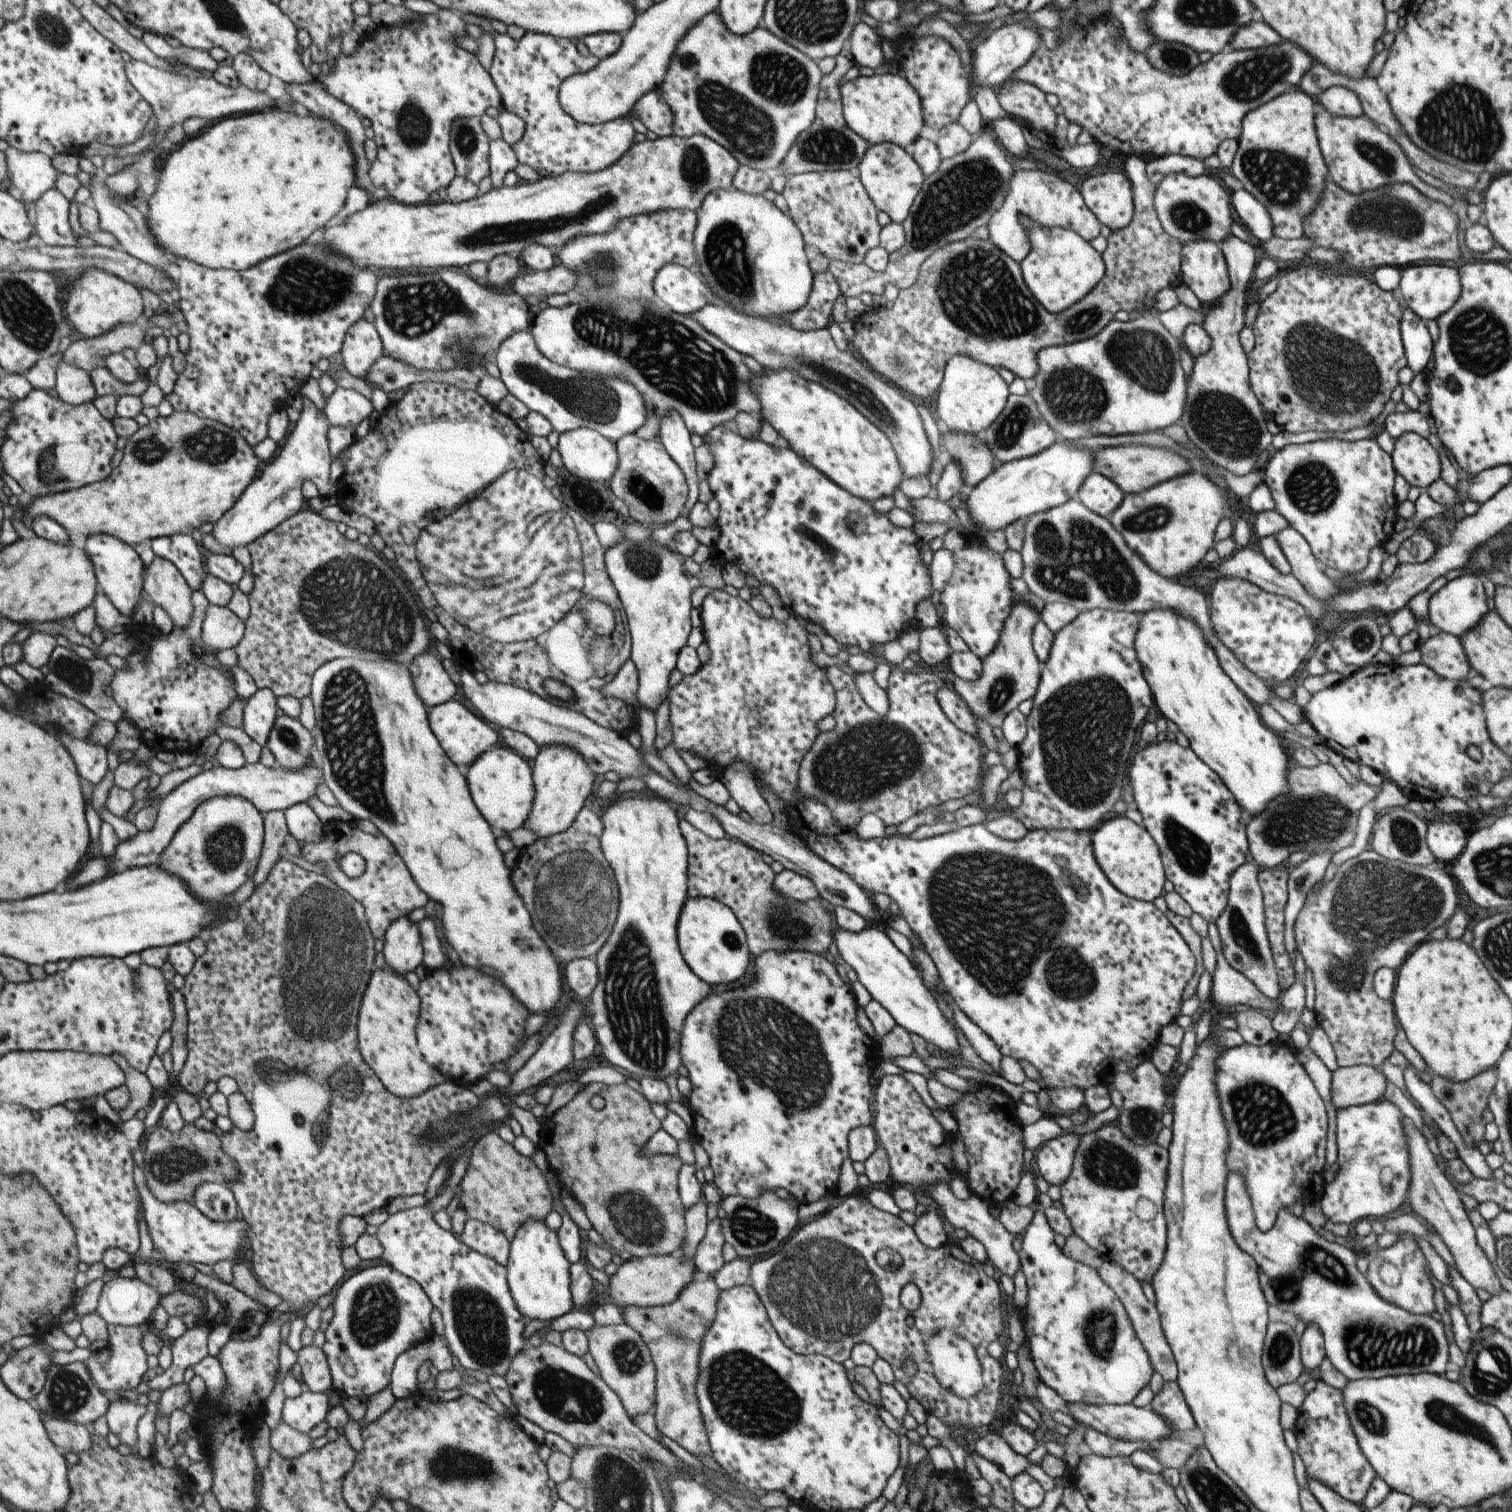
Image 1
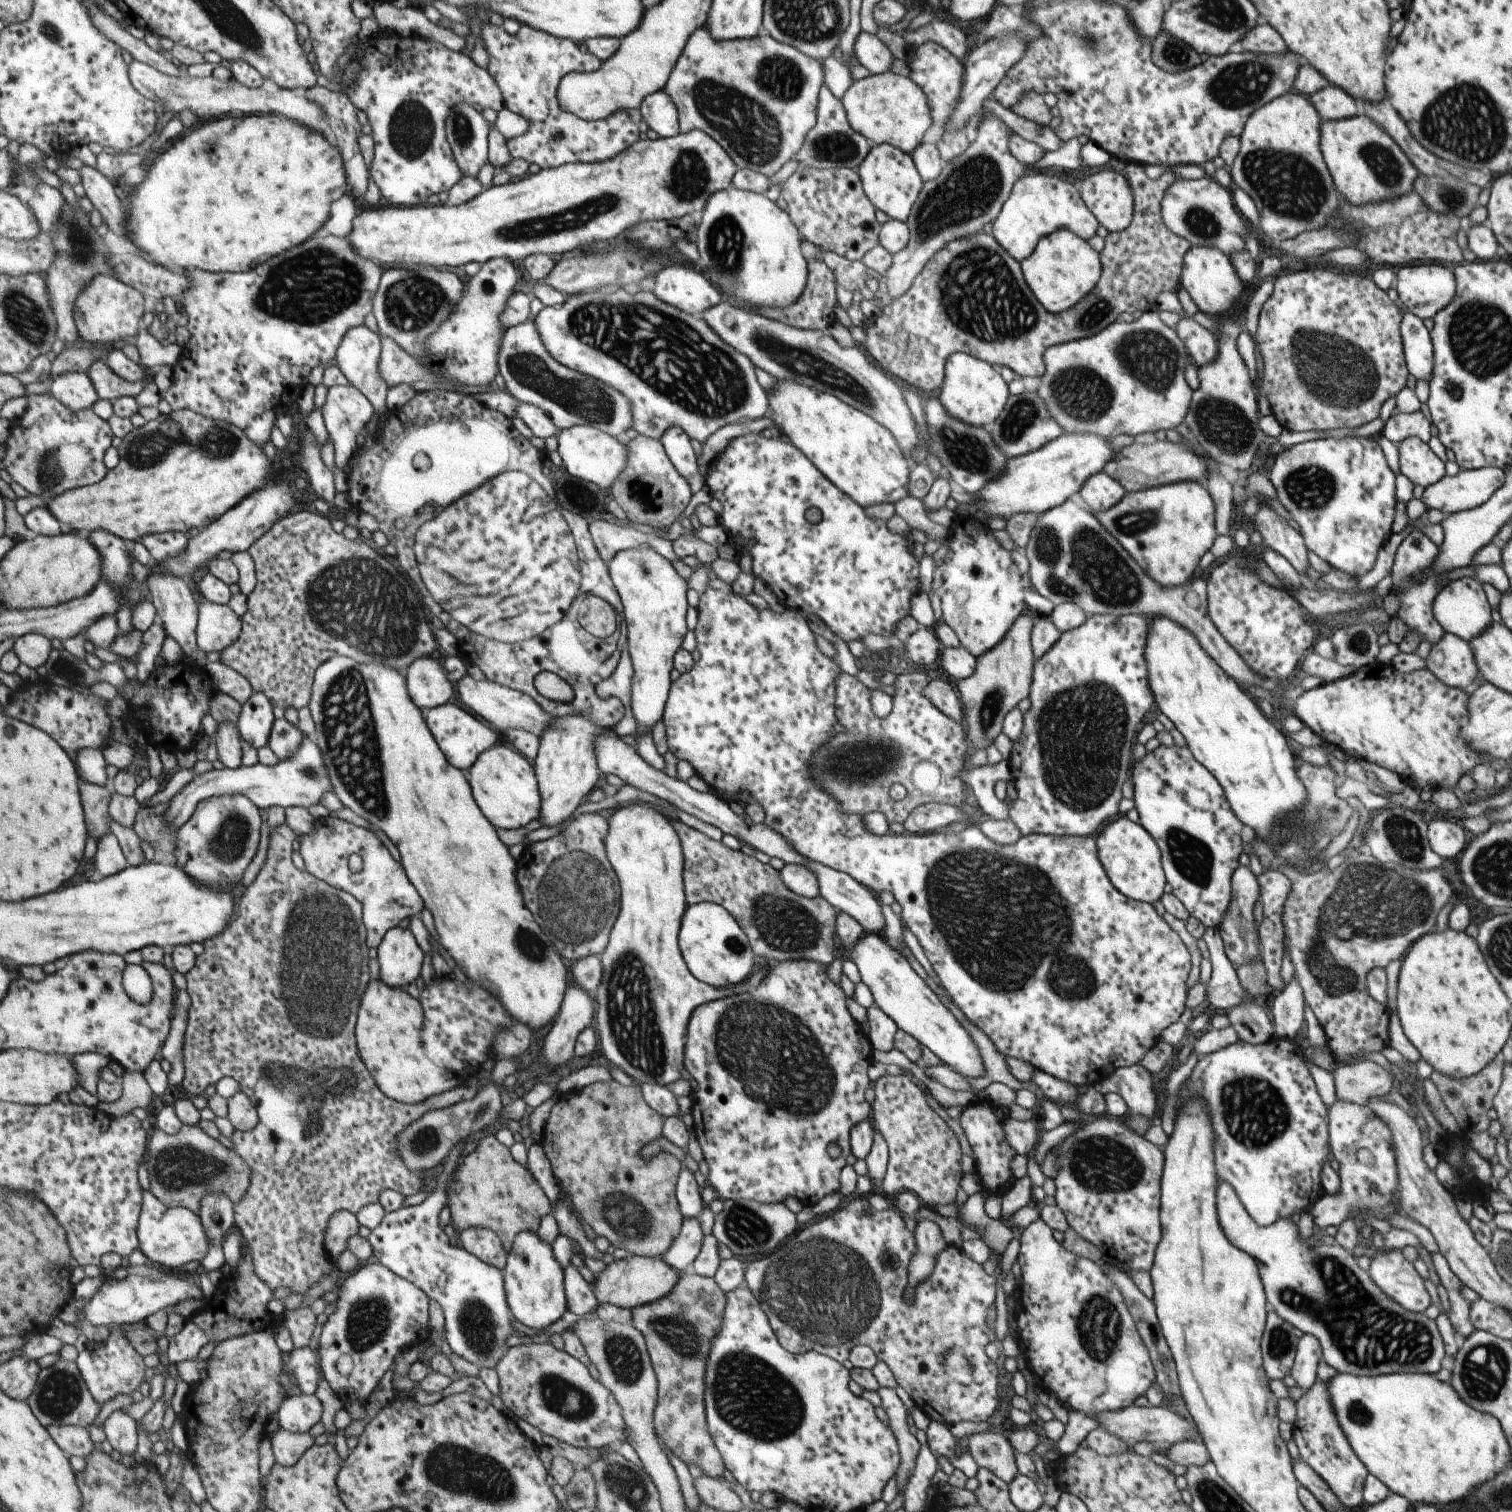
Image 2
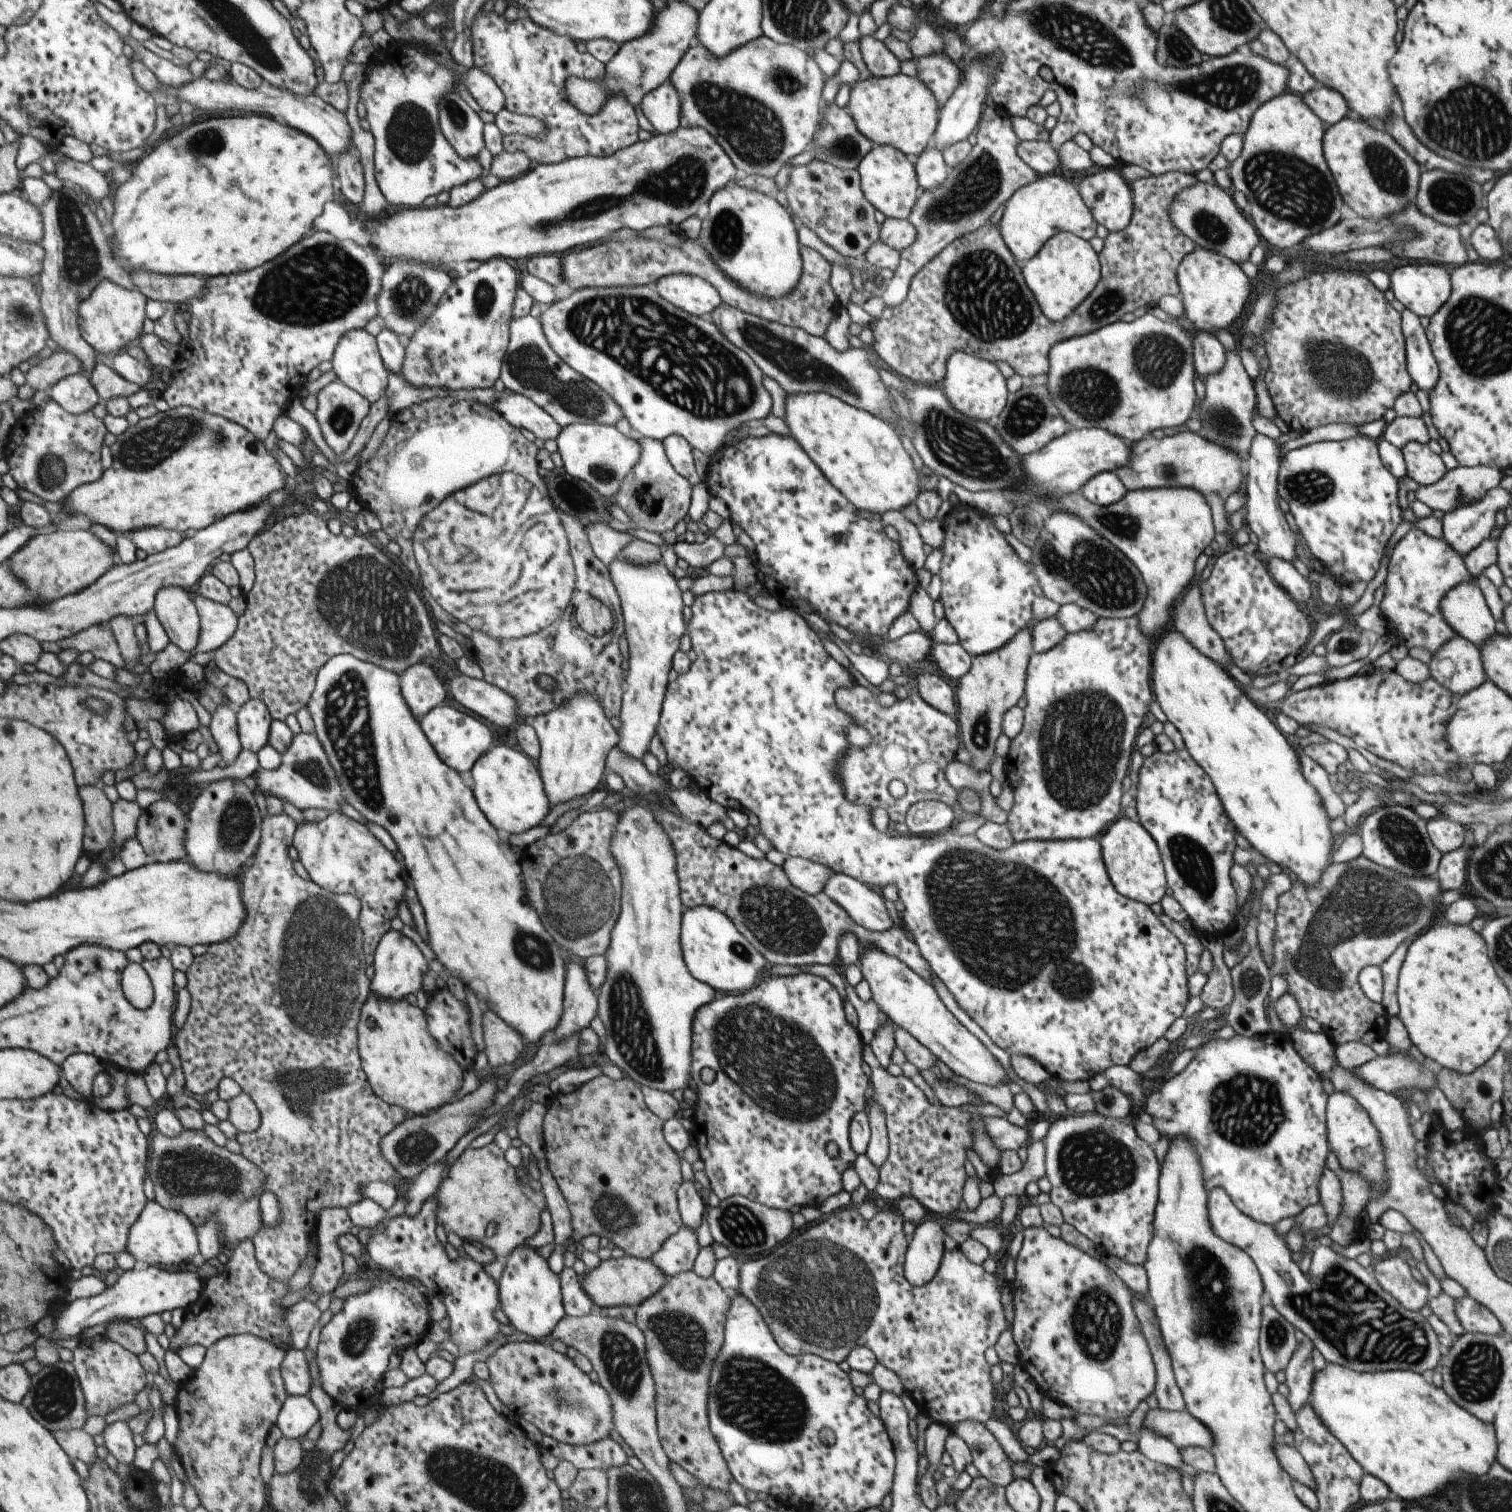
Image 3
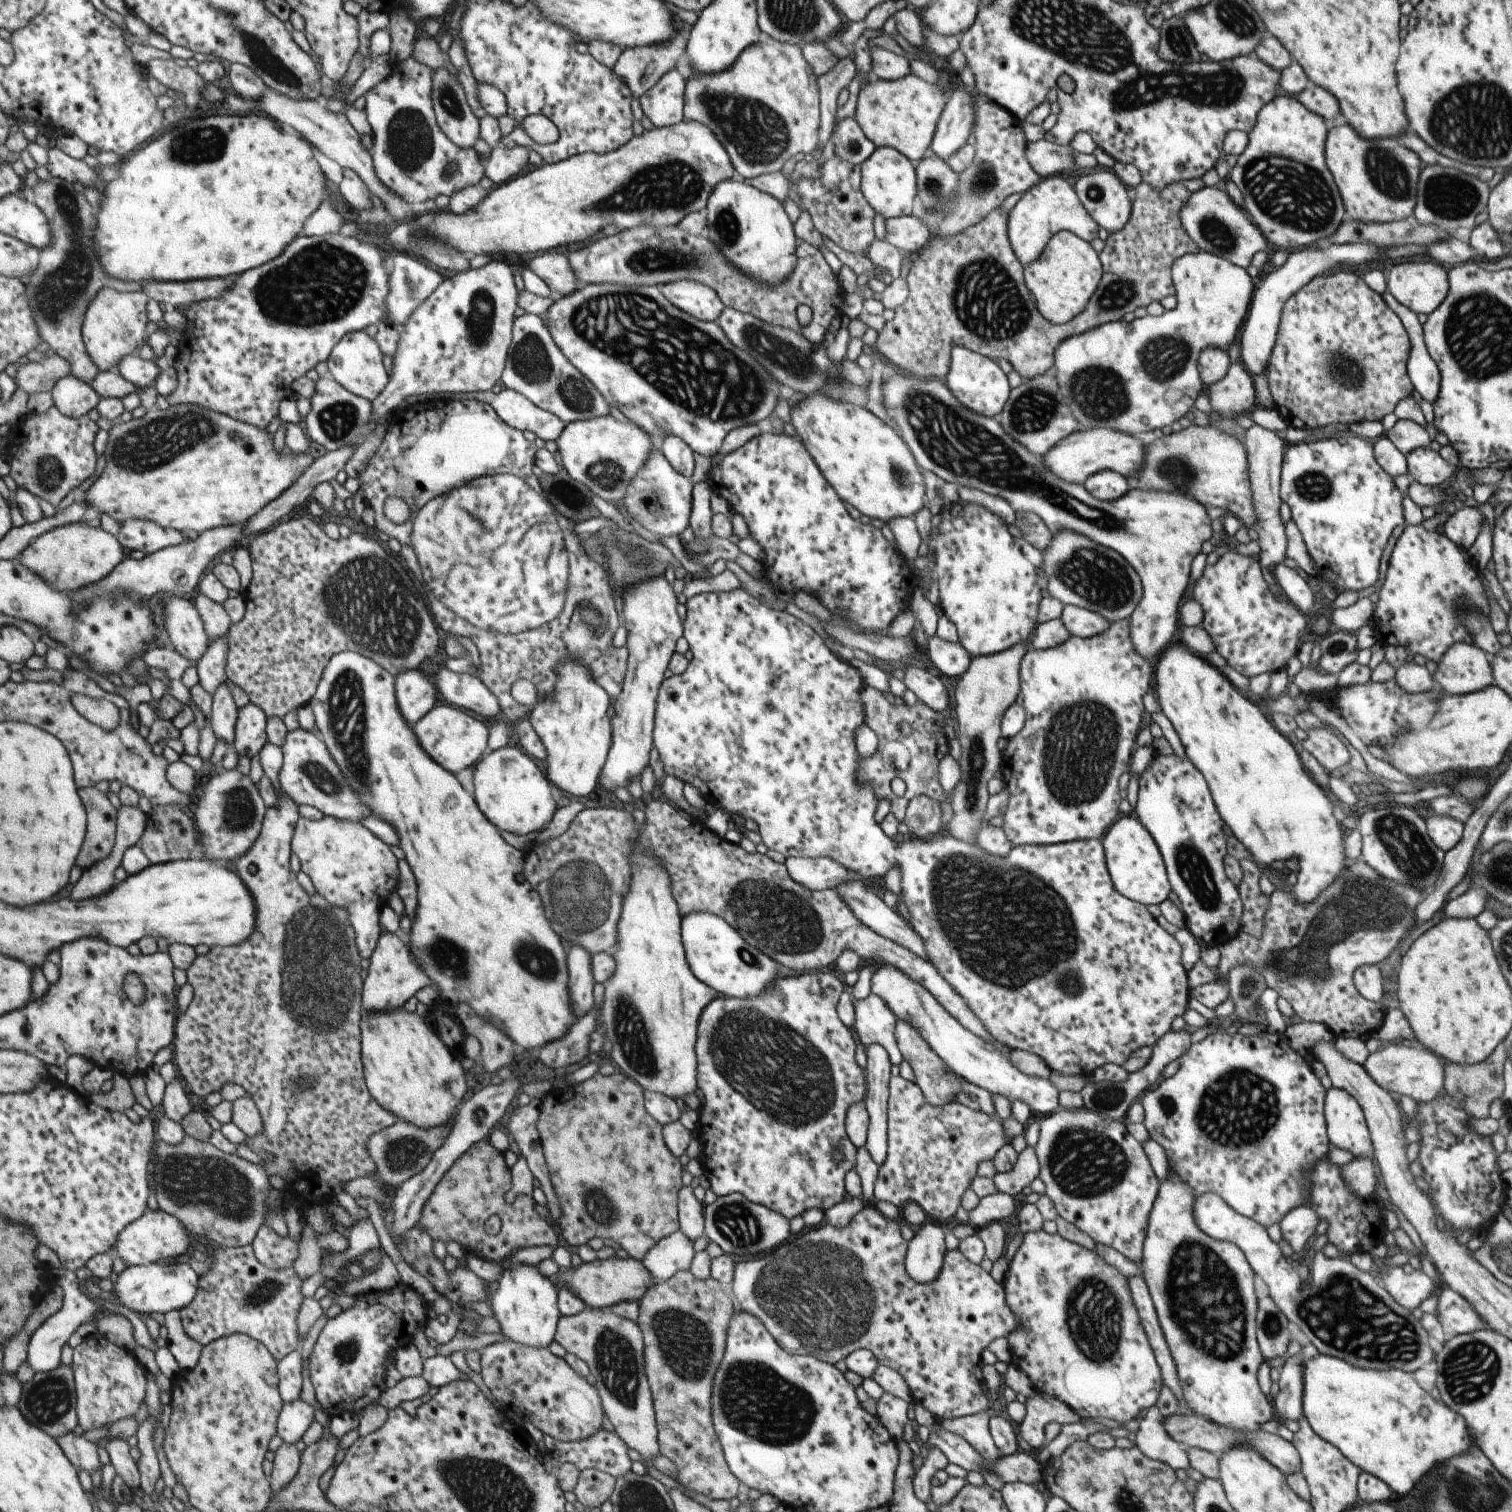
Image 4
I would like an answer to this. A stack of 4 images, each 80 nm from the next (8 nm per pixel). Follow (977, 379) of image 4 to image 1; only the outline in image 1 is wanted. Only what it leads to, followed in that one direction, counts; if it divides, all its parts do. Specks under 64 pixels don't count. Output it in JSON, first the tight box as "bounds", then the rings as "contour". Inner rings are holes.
{"bounds":[933,356,1010,434],"contour":[[[951,356],[944,367],[942,381],[934,398],[937,398],[933,416],[940,419],[951,432],[977,434],[985,431],[1002,412],[1010,393],[997,369],[976,362],[967,356]]]}

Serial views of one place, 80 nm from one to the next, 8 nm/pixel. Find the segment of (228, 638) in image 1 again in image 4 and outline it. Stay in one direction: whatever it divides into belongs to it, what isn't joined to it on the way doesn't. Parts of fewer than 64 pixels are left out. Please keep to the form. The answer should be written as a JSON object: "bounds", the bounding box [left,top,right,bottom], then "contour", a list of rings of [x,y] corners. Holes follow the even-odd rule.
{"bounds":[194,593,232,646],"contour":[[[196,593],[194,601],[206,626],[209,646],[217,639],[227,637],[232,627],[232,618],[224,604],[211,600],[208,596]]]}

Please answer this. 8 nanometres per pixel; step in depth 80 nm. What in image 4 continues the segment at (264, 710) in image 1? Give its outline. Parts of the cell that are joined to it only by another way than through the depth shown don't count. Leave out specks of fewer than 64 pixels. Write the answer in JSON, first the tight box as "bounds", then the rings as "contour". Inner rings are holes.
{"bounds":[235,703,268,758],"contour":[[[255,703],[239,709],[235,750],[239,756],[255,758],[268,743],[268,714]]]}

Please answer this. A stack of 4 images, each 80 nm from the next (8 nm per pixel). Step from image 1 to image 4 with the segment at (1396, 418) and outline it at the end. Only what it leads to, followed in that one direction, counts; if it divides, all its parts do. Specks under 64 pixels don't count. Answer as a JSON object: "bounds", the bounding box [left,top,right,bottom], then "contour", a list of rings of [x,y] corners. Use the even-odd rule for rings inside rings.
{"bounds":[1385,419,1430,455],"contour":[[[1397,419],[1385,436],[1406,455],[1411,449],[1427,447],[1430,439],[1426,428],[1407,419]]]}

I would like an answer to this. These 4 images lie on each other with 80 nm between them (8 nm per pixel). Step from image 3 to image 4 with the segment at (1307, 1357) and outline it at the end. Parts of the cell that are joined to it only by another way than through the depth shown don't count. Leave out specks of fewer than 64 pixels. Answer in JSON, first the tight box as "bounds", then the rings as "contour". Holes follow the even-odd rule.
{"bounds":[1270,1356,1305,1421],"contour":[[[1290,1356],[1279,1368],[1277,1394],[1270,1398],[1278,1420],[1297,1421],[1302,1415],[1303,1363],[1305,1358]]]}

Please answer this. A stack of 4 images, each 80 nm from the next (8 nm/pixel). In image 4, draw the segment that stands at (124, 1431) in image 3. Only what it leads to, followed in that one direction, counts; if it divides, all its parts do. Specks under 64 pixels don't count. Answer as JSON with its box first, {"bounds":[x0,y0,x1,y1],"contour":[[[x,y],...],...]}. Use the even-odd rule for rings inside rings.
{"bounds":[105,1437,141,1488],"contour":[[[113,1437],[105,1448],[108,1451],[110,1462],[115,1468],[115,1472],[123,1479],[125,1484],[132,1488],[139,1488],[141,1474],[135,1463],[135,1458],[131,1456],[131,1446],[127,1439]]]}

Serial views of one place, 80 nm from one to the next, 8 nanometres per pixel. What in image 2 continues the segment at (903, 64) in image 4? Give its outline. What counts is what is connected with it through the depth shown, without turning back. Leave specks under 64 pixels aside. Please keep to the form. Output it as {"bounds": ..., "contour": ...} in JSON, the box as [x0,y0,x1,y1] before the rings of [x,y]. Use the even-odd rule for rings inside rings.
{"bounds":[852,28,894,75],"contour":[[[861,28],[859,34],[855,36],[852,49],[859,65],[863,66],[870,75],[889,72],[894,57],[875,34]]]}

